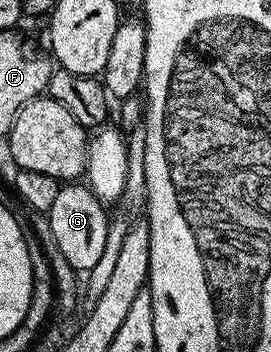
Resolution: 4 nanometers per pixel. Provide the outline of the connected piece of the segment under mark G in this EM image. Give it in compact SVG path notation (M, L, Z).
M85 184L62 185L59 196L55 196L55 204L51 204L51 208L47 211L49 218L47 233L55 236L55 244L59 244L63 260L67 260L67 264L71 264L73 270L88 272L102 259L111 219L110 211L105 210L108 210L106 203Z

